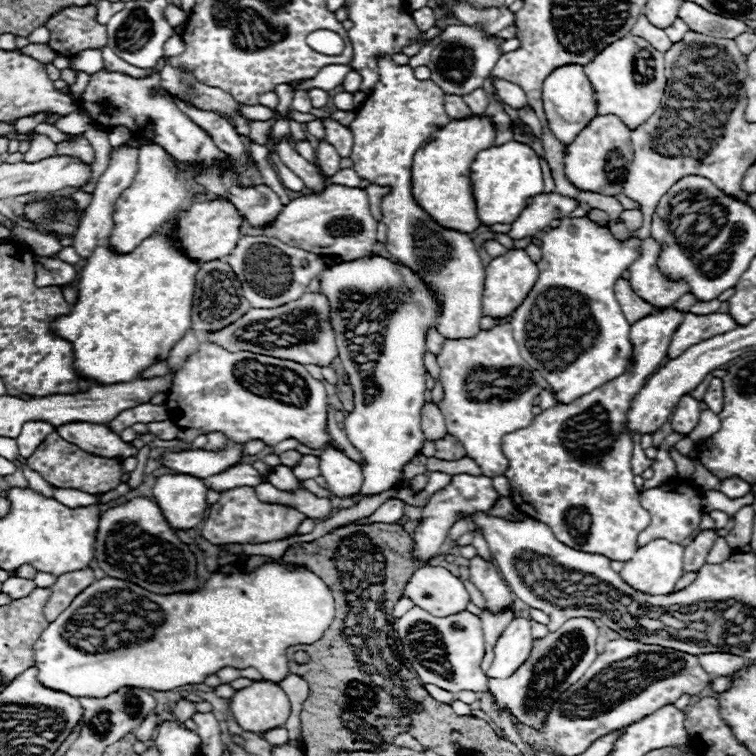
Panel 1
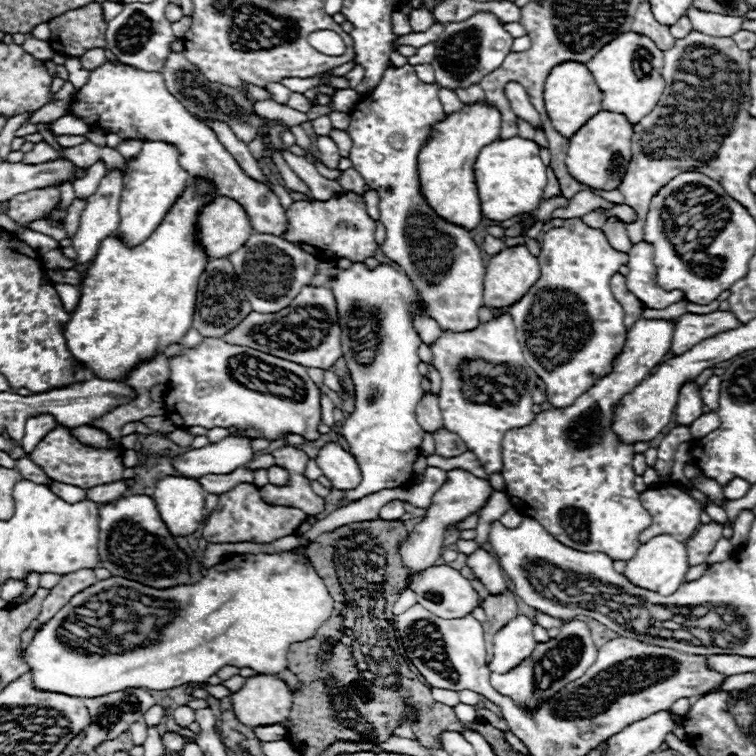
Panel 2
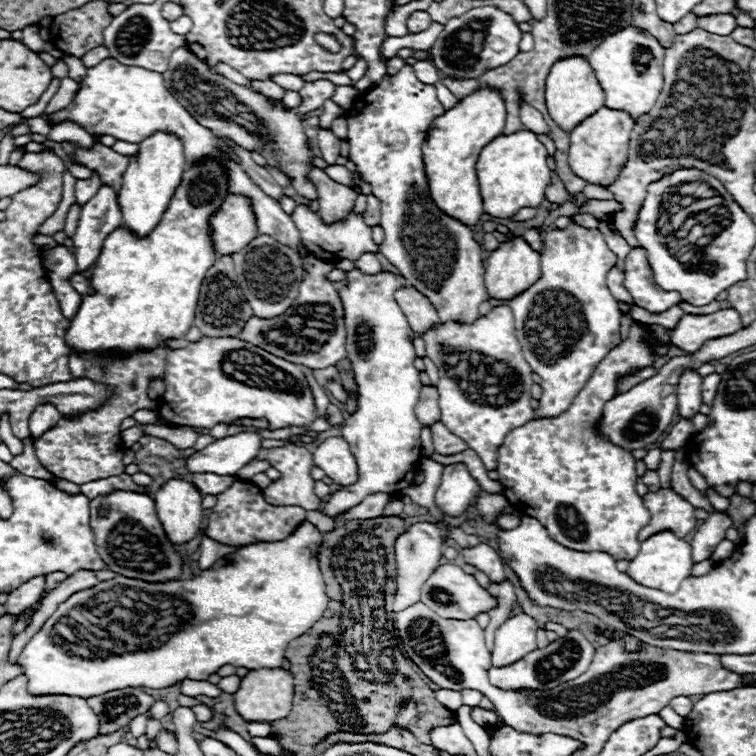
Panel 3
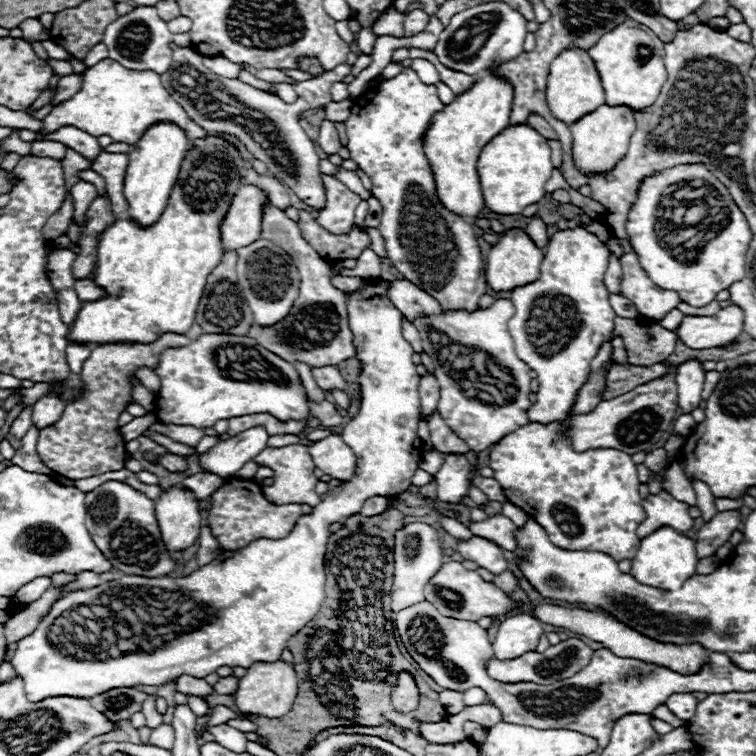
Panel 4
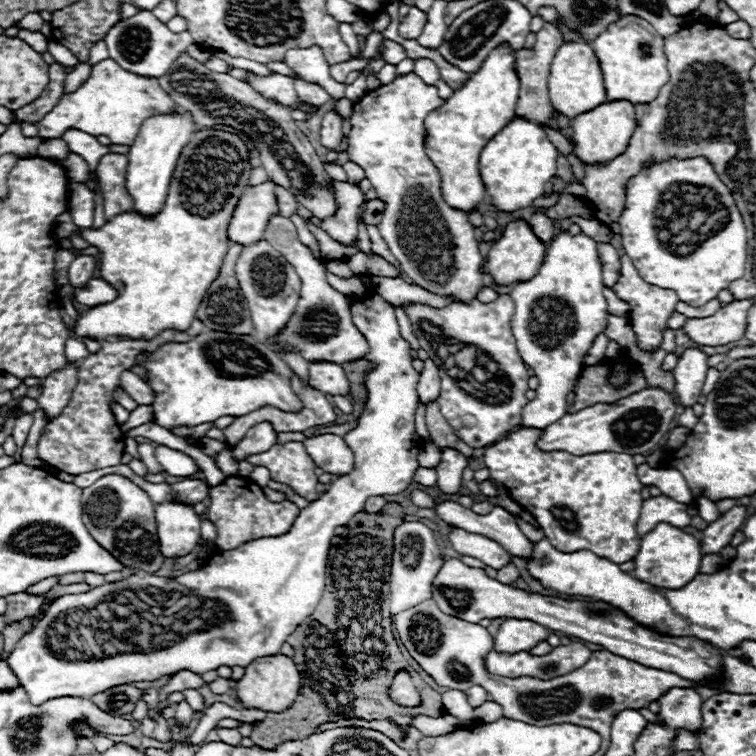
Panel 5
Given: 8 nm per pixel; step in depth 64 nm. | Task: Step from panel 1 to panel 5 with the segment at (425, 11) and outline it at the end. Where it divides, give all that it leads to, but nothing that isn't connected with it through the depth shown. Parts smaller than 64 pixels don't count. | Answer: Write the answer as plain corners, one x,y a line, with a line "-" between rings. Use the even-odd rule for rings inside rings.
410,6
408,16
402,18
402,24
398,28
398,34
402,38
418,38
422,34
422,28
426,24
426,12

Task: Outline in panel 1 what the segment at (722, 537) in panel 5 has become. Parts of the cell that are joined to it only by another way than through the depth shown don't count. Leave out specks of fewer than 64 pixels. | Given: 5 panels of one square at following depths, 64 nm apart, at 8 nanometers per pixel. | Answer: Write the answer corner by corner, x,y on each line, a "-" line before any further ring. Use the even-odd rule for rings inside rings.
700,530
698,536
684,548
684,570
700,570
706,564
706,556
718,538
718,530

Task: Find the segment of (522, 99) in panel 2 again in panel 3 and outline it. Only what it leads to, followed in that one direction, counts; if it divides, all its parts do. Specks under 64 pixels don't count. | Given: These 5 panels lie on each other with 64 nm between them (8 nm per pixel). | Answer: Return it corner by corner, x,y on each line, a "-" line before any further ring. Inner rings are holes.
522,104
522,108
520,108
520,118
522,118
522,124
524,124
528,130
536,132
536,134
548,134
548,132
550,132
550,128
548,128
548,124
544,122
542,114
540,114
538,110
534,110
532,106
528,106
528,104

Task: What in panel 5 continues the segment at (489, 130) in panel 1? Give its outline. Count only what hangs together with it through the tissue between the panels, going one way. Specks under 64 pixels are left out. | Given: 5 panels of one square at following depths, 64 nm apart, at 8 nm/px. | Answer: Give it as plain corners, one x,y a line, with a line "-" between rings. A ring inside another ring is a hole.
504,42
488,54
478,72
470,74
462,88
454,90
446,104
426,118
426,154
442,174
442,190
450,206
470,212
478,202
486,200
486,186
478,170
480,150
510,122
510,118
514,118
518,92
520,78
516,74
516,52

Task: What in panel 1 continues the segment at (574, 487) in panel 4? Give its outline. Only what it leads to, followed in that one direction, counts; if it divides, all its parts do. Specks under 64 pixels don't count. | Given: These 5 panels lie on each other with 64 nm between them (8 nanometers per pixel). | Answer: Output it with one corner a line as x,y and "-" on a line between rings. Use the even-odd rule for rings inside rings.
666,308
656,310
654,314
638,320
630,328
632,358
626,368
626,374
588,392
576,402
556,404
554,408
544,410
532,420
530,426
506,434
502,438
502,450
508,458
508,470
504,472
504,476
512,486
512,502
522,514
546,524
560,542
572,546
574,550
602,554
610,560
620,562
626,562
638,550
636,538
650,524
650,514
642,508
638,500
640,492
632,482
634,474
628,470
634,442
632,434
628,434
628,430
624,428
626,410
630,408
630,400
644,386
648,376
654,374
654,370
664,362
672,334
676,332
676,326
682,322
682,318
682,312

